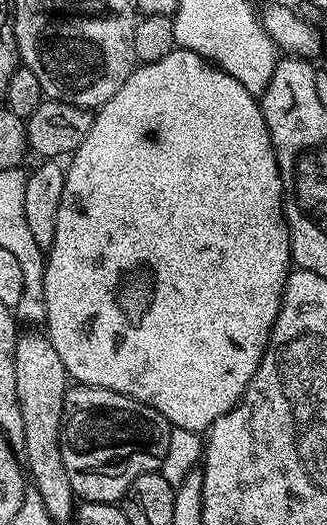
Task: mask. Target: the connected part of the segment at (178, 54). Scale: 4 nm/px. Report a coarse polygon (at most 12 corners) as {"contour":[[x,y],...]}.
{"contour":[[138,64],[43,275],[74,382],[208,431],[290,272],[258,98]]}

